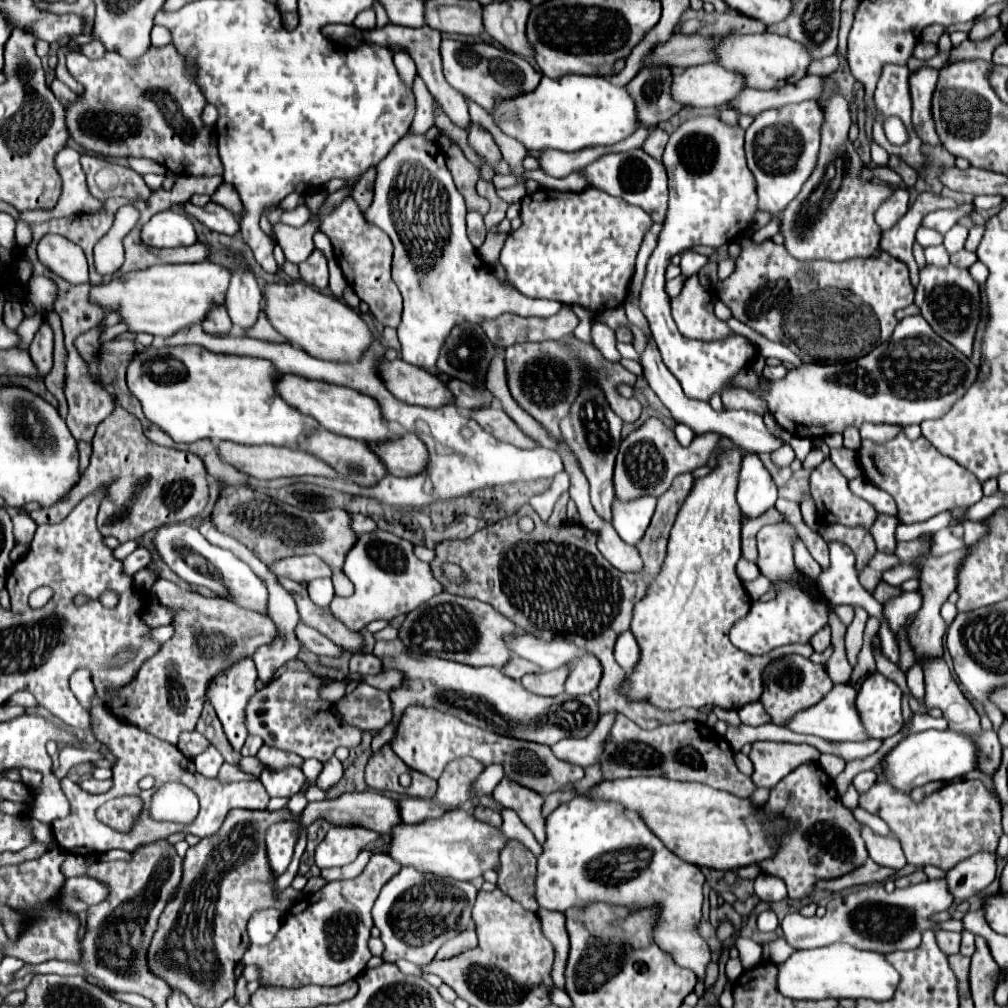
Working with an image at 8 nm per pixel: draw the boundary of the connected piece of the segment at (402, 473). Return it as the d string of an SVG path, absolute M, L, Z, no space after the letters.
M404 434L392 442L384 442L378 446L372 444L372 450L378 452L388 472L400 478L424 474L430 464L428 448L416 434Z

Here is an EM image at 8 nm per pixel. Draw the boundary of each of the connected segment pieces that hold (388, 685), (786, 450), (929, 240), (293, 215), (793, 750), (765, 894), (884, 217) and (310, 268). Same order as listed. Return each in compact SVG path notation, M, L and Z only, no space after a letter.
M386 670L386 672L380 672L378 676L364 676L364 682L368 682L370 686L382 690L382 692L390 692L394 688L400 688L402 686L402 678L400 678L400 672L396 670Z
M784 443L783 446L771 454L771 458L780 468L789 467L795 459L795 453L788 443Z
M920 228L916 232L916 242L920 246L934 246L934 244L942 244L942 234L938 234L936 230L928 230L928 228Z
M298 206L298 208L290 210L290 212L284 212L284 214L280 216L280 222L282 222L282 224L288 224L288 226L294 226L294 228L300 228L302 224L308 222L308 218L310 218L308 208L306 208L306 206Z
M754 742L750 760L754 764L752 780L756 786L774 788L786 774L801 764L819 762L820 752L808 744Z
M758 874L754 880L754 890L756 890L758 898L764 902L774 902L774 900L786 898L786 884L782 884L782 880L778 880L776 876L770 876L770 874Z
M896 188L890 198L886 198L874 212L874 218L882 230L892 228L908 210L908 190Z
M314 250L310 254L310 258L300 264L300 276L306 284L310 284L318 290L324 290L328 286L328 266L326 266L326 258L320 250Z

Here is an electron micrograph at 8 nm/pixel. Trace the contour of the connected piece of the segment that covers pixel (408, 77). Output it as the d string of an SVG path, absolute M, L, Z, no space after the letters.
M404 50L394 52L394 64L396 64L396 68L398 68L400 78L402 78L408 86L412 86L412 80L414 80L414 76L416 76L416 66L414 66L412 58L408 56L408 52L404 52Z

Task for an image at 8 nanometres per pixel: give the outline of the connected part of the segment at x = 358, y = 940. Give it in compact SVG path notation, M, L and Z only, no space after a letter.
M374 854L360 876L352 880L340 880L340 882L328 882L322 890L304 896L300 902L296 902L290 912L284 918L284 924L280 932L276 934L274 942L268 946L250 946L242 958L240 964L244 966L256 966L260 976L260 986L284 986L284 988L298 988L304 984L318 984L318 986L338 986L348 980L354 980L364 968L366 962L372 958L372 952L368 948L370 930L374 926L372 922L372 906L382 890L382 886L400 870L400 864L388 856L388 854Z

